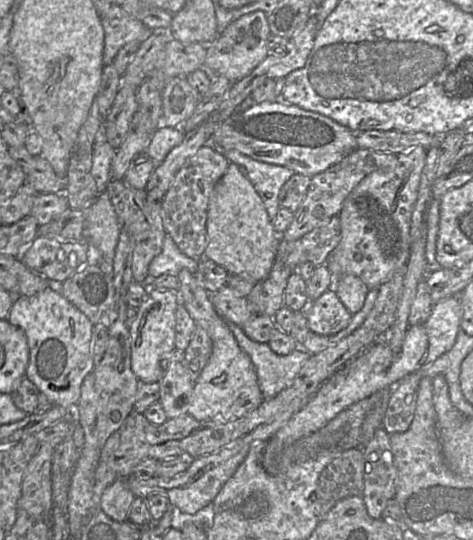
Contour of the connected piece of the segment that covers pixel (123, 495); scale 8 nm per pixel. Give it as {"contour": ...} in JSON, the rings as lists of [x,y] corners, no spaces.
{"contour":[[[116,478],[103,492],[99,508],[117,522],[127,521],[135,495],[128,487],[127,478]]]}

